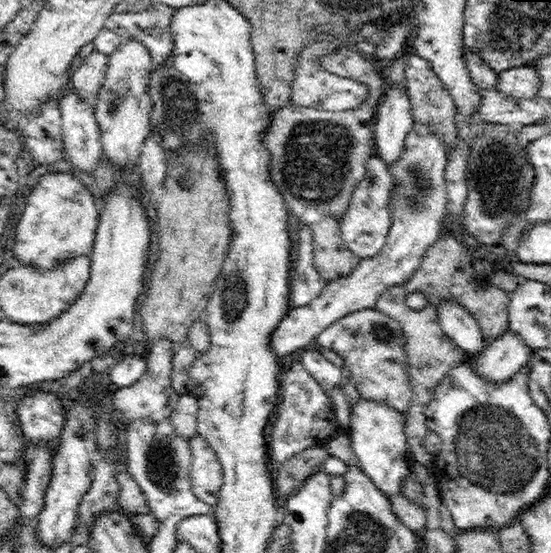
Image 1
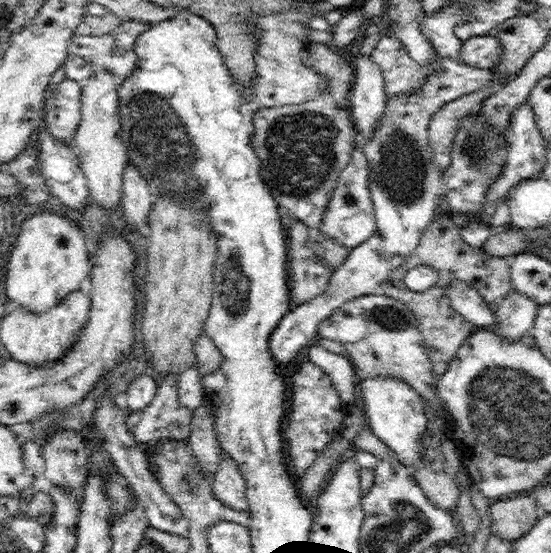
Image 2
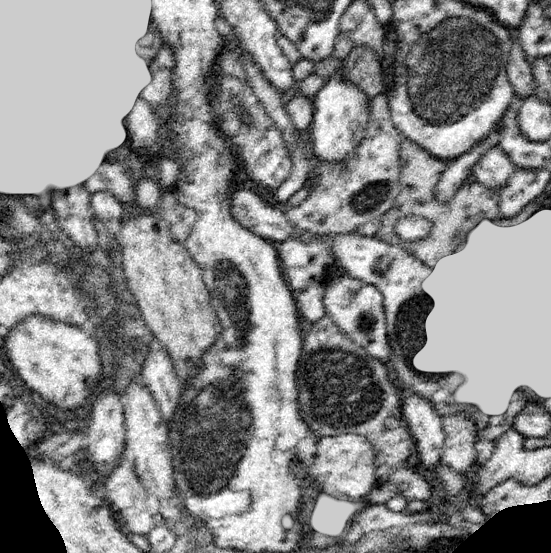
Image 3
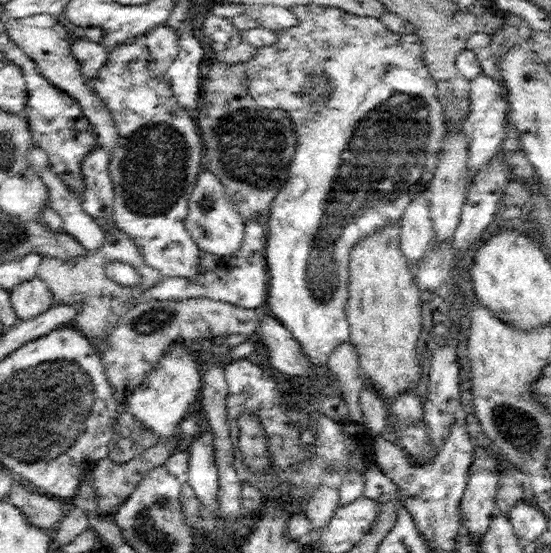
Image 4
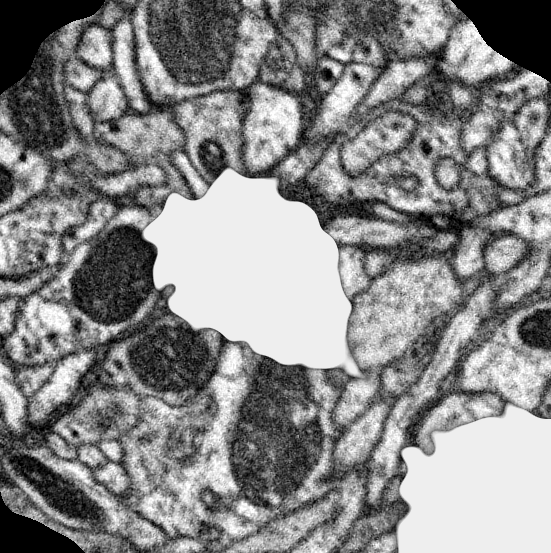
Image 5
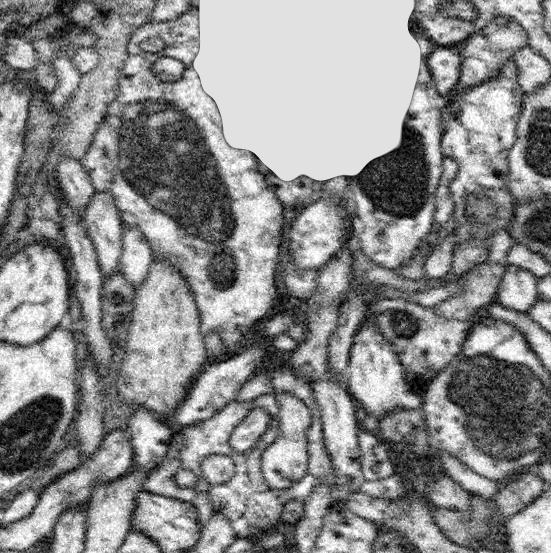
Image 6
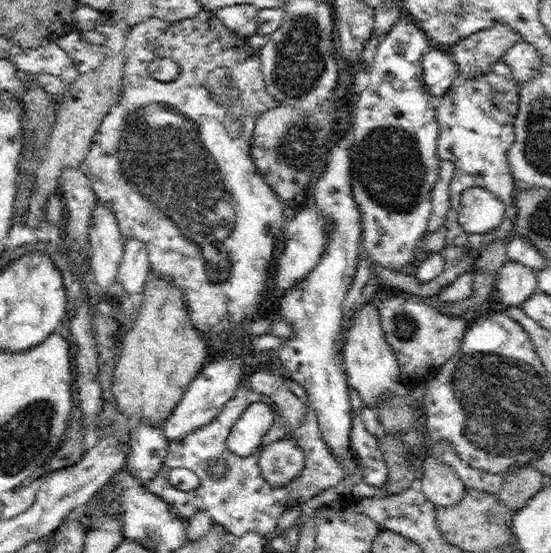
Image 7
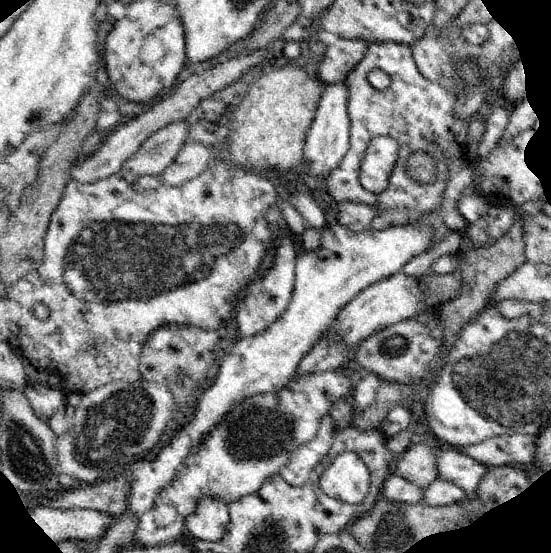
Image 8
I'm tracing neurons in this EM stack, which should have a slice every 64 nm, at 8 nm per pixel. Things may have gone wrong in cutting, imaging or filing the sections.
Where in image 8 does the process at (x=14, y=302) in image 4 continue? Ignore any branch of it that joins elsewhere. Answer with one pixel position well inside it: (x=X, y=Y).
(x=418, y=464)

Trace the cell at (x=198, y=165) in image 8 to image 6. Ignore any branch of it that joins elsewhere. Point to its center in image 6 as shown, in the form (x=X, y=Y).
(x=137, y=257)

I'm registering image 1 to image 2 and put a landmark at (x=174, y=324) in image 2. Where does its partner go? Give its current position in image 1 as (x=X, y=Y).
(x=168, y=309)

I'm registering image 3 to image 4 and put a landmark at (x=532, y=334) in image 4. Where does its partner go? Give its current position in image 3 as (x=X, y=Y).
(x=13, y=309)

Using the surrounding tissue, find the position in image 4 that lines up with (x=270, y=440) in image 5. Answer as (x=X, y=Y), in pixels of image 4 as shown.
(x=381, y=152)

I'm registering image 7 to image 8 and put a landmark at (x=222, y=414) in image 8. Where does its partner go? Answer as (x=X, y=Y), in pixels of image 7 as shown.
(x=352, y=151)

